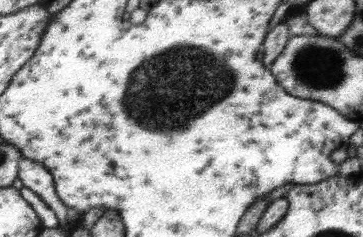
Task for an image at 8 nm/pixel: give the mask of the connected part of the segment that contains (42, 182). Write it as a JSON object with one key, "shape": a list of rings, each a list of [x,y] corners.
{"shape":[[[23,157],[19,166],[19,175],[23,186],[41,197],[56,214],[58,220],[67,219],[68,206],[61,202],[53,177],[44,164]]]}

